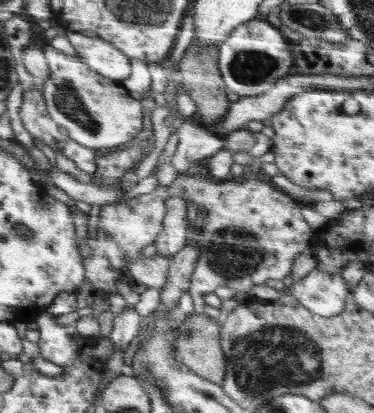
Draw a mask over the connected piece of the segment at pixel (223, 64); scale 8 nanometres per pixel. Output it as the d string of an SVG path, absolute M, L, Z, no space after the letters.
M257 17L238 25L218 50L218 70L221 72L225 87L241 97L264 94L294 66L290 46L290 40L264 17Z

